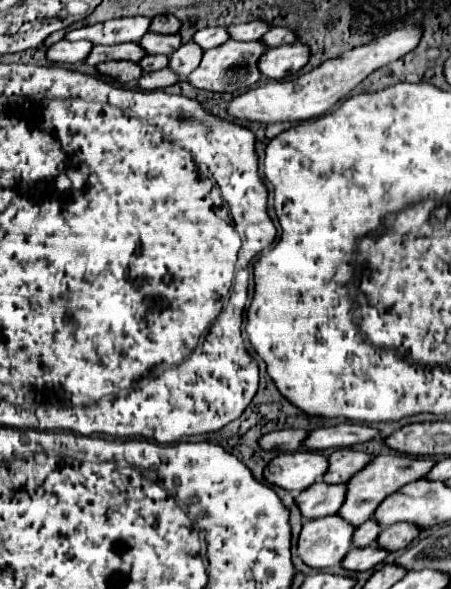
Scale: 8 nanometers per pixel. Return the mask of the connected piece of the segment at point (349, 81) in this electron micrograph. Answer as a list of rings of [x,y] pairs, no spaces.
[[[403,27],[367,43],[365,47],[357,47],[343,55],[341,59],[329,59],[321,67],[289,81],[269,81],[261,87],[255,87],[239,97],[233,97],[227,105],[227,115],[239,121],[255,121],[255,123],[279,123],[279,121],[307,121],[317,119],[319,115],[327,113],[339,99],[343,99],[351,89],[357,87],[369,73],[375,69],[397,61],[405,53],[417,47],[421,37],[421,27]]]

